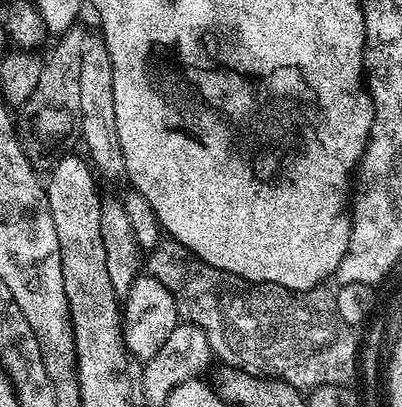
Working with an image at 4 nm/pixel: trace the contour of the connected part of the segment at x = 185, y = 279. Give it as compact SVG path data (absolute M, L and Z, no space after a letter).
M165 238L162 244L157 244L153 248L153 253L148 253L147 259L143 264L144 271L155 277L159 282L163 282L163 286L167 286L167 290L171 290L171 298L175 298L175 306L177 307L177 315L186 324L194 324L199 326L199 330L203 330L203 334L207 334L207 342L209 347L213 349L213 355L222 365L230 368L239 368L243 372L248 372L251 376L263 376L266 378L280 378L283 382L294 386L295 383L303 384L321 384L325 381L346 380L345 376L352 371L353 351L359 348L357 341L357 332L350 327L347 322L339 316L336 310L336 298L334 293L328 287L322 286L313 288L309 292L292 292L283 286L275 286L274 284L251 284L249 281L227 274L223 270L219 270L215 266L207 266L207 262L203 262L194 252L188 252L178 240Z

